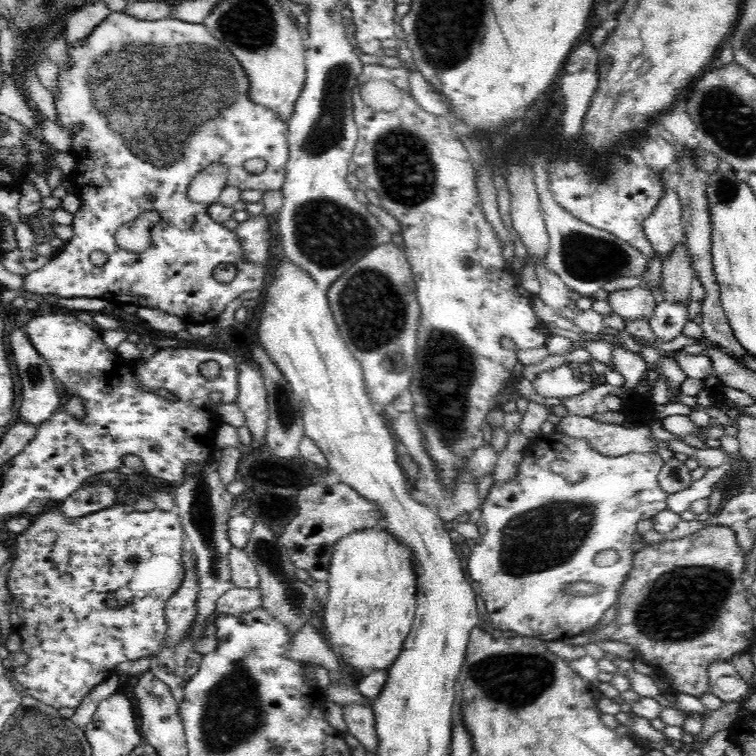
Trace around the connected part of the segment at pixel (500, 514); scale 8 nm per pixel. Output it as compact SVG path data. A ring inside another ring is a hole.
M557 429L531 441L523 451L516 476L506 484L492 484L481 506L487 532L472 543L468 558L468 578L479 582L480 598L485 602L492 629L512 630L518 635L551 641L580 636L600 622L604 612L619 602L624 579L632 570L635 554L632 538L637 532L636 524L667 508L669 493L659 490L657 484L657 472L662 464L658 453L604 456L583 438L572 438ZM554 460L567 460L581 469L585 477L576 483L568 483L566 477L550 468ZM602 550L616 550L618 561L611 566L599 567L594 560ZM576 581L598 584L599 592L583 596L566 595L564 584Z

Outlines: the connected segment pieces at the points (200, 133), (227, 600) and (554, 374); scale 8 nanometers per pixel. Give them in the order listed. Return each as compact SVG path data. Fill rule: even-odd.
M126 11L111 12L102 22L99 22L91 33L79 44L74 47L68 41L66 52L72 58L72 66L70 69L59 70L58 88L53 96L54 106L56 107L56 114L58 124L69 132L72 140L72 156L76 159L76 166L72 170L69 177L67 177L74 186L74 192L81 201L80 208L73 214L73 238L68 241L64 249L58 249L52 255L42 268L30 272L24 276L24 286L22 289L34 294L57 294L61 298L103 298L107 301L117 304L122 304L129 309L135 307L149 307L159 309L167 314L178 316L186 325L205 323L212 323L216 321L217 317L226 310L226 306L236 300L240 294L248 292L248 290L262 290L266 284L266 278L270 274L270 268L264 263L254 263L244 257L244 249L240 245L240 239L236 237L234 230L231 231L224 224L214 221L208 215L208 204L192 202L187 195L188 184L196 174L200 174L204 168L212 166L212 164L225 164L228 168L227 185L237 186L240 190L263 190L268 192L270 190L281 190L284 180L286 180L286 164L288 164L289 146L287 141L289 124L278 117L274 111L255 104L250 99L250 81L248 75L244 71L244 67L240 61L230 54L230 50L220 40L203 25L203 23L192 23L178 20L174 17L162 18L162 20L140 20ZM250 158L263 158L266 160L266 168L259 174L251 174L244 169L244 162ZM145 210L156 210L160 213L161 219L157 225L152 228L152 238L150 247L144 252L134 253L128 252L118 246L115 239L116 231L126 222L134 220L141 212ZM94 250L101 250L108 254L107 261L102 266L96 266L90 261L90 254ZM222 262L230 262L236 265L238 269L238 276L236 280L232 280L230 284L220 283L214 279L212 270Z
M235 586L218 598L214 615L239 615L250 612L260 606L262 597L260 588L242 588Z
M564 364L552 371L541 373L532 381L533 388L546 398L573 397L590 390L591 383L576 379L578 372L572 372L568 365Z

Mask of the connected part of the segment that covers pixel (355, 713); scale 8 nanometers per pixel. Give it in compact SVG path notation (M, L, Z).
M348 703L342 705L342 711L344 711L344 721L346 721L348 731L359 740L365 750L376 754L378 751L378 733L374 727L372 705Z

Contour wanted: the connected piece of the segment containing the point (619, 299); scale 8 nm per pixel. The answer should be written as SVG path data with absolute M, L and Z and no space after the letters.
M626 288L618 292L610 292L608 303L612 311L626 320L649 320L656 309L656 299L650 289Z

